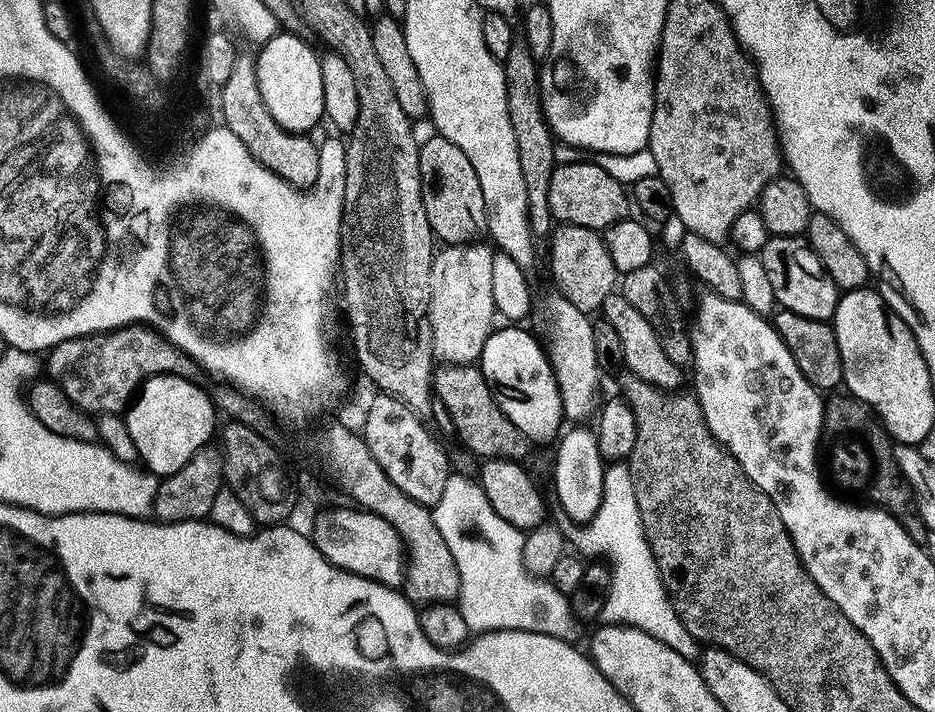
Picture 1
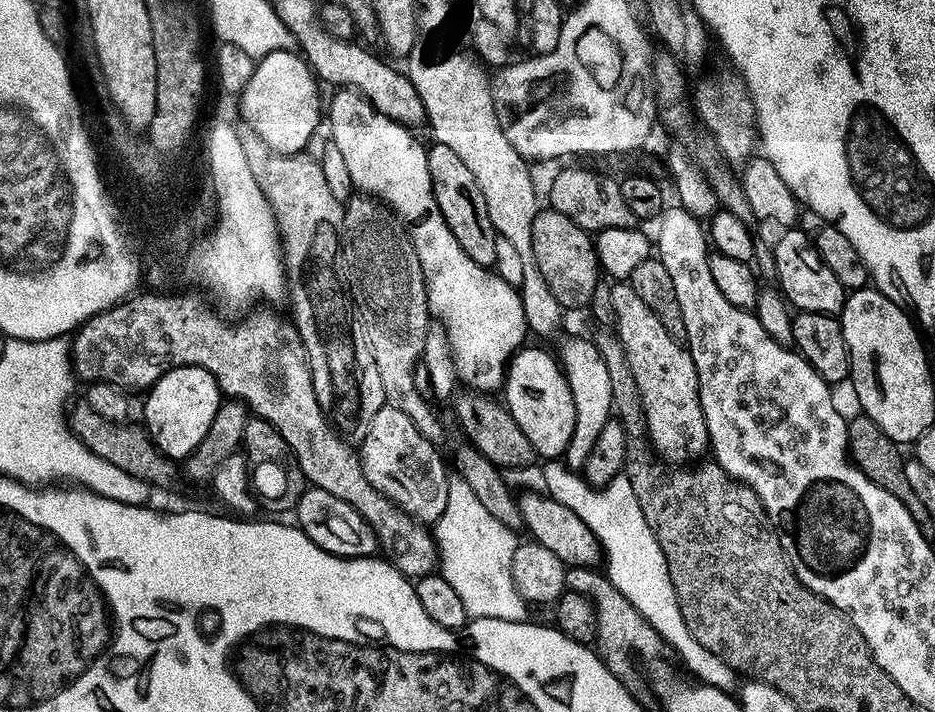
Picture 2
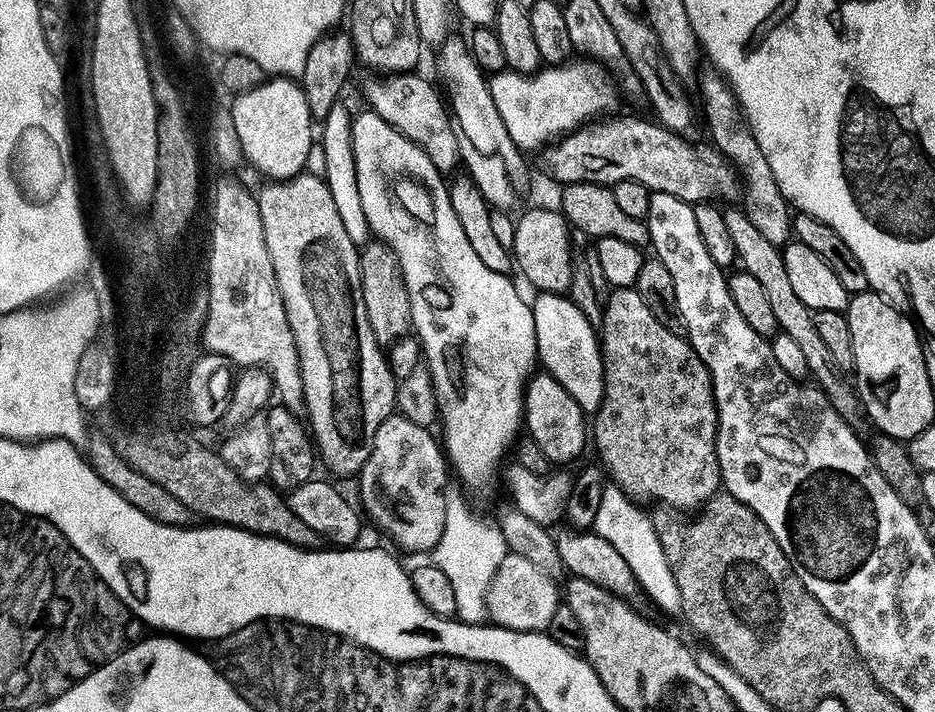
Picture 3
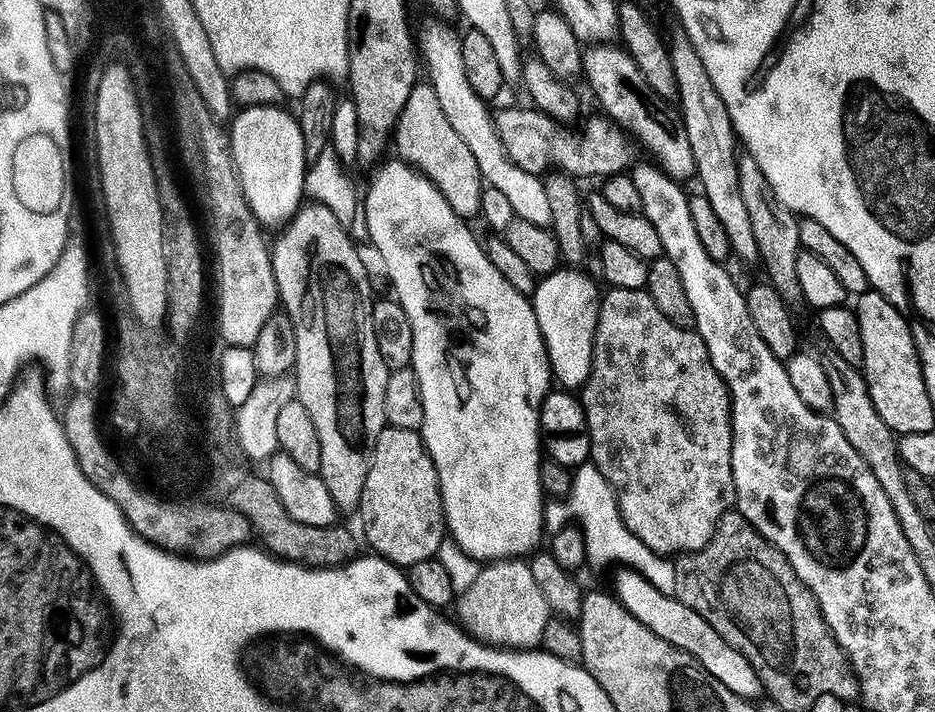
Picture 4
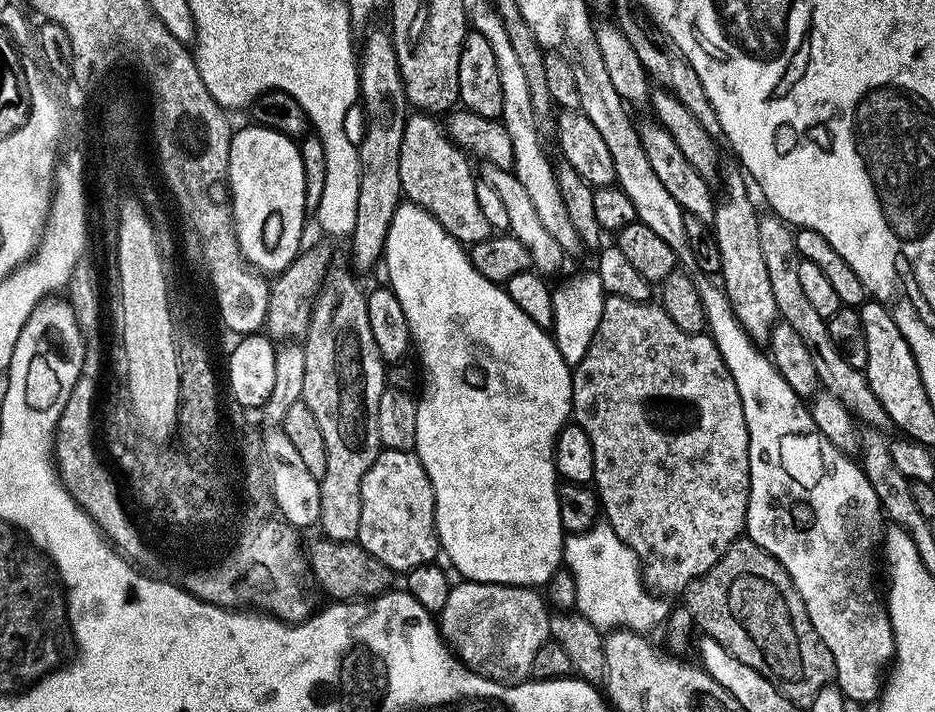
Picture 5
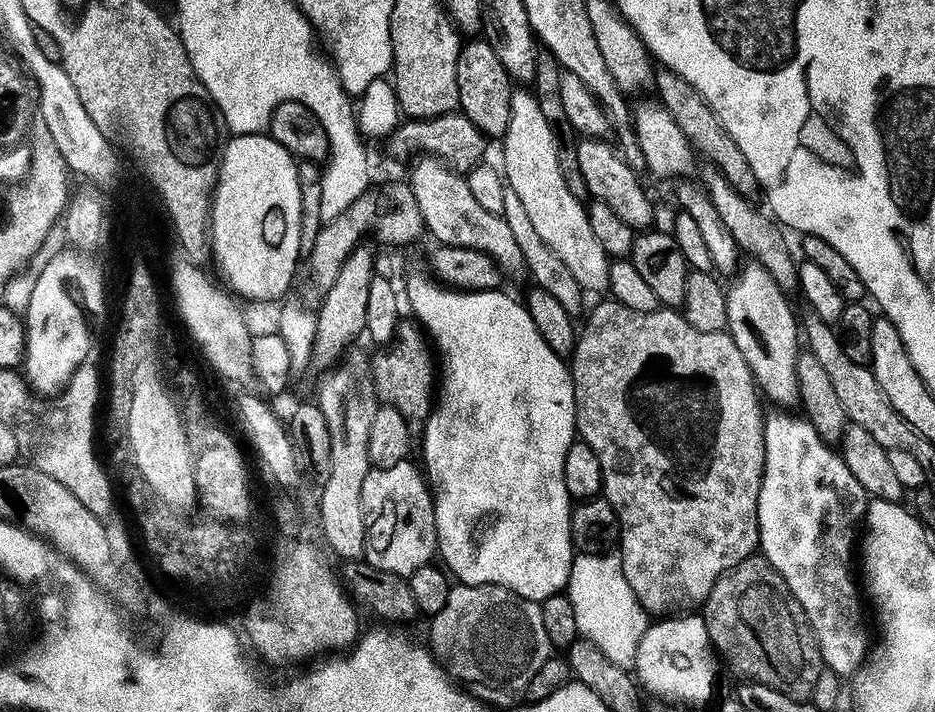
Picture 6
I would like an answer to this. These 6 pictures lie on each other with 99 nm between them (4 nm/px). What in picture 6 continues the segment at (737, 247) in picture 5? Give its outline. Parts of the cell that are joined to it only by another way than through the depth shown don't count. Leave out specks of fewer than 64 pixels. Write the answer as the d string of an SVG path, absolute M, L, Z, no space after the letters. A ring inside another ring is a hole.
M755 262L745 263L731 277L730 283L726 288L728 335L734 338L734 346L742 350L742 358L746 358L746 366L752 371L757 389L763 395L765 392L777 409L795 409L800 403L796 357L802 351L802 340L798 335L798 316L796 320L788 305L789 297L774 278L766 274L764 267Z

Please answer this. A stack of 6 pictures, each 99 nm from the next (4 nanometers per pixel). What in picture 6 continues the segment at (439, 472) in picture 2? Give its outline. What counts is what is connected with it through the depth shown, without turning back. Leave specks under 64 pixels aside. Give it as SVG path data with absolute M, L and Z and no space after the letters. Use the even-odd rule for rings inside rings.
M408 460L385 468L372 468L366 474L366 482L362 482L362 510L366 526L363 559L378 570L405 578L418 570L418 566L433 563L438 552L434 496L426 483L425 473L417 465L416 468Z

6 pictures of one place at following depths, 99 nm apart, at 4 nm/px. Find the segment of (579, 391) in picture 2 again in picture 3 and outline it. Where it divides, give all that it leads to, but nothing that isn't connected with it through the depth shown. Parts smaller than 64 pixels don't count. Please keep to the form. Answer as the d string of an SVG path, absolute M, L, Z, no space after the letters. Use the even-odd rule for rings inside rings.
M539 293L533 299L537 359L541 367L555 378L586 414L594 414L605 393L601 343L595 328L578 310L571 297L563 293Z

